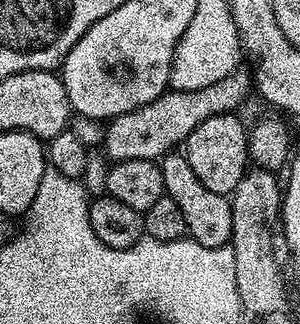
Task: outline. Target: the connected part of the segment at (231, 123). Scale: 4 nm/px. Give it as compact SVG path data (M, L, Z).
M219 113L194 127L184 140L182 156L190 163L194 175L206 191L214 191L219 197L228 197L242 183L250 168L248 159L248 129L239 121L236 113Z

